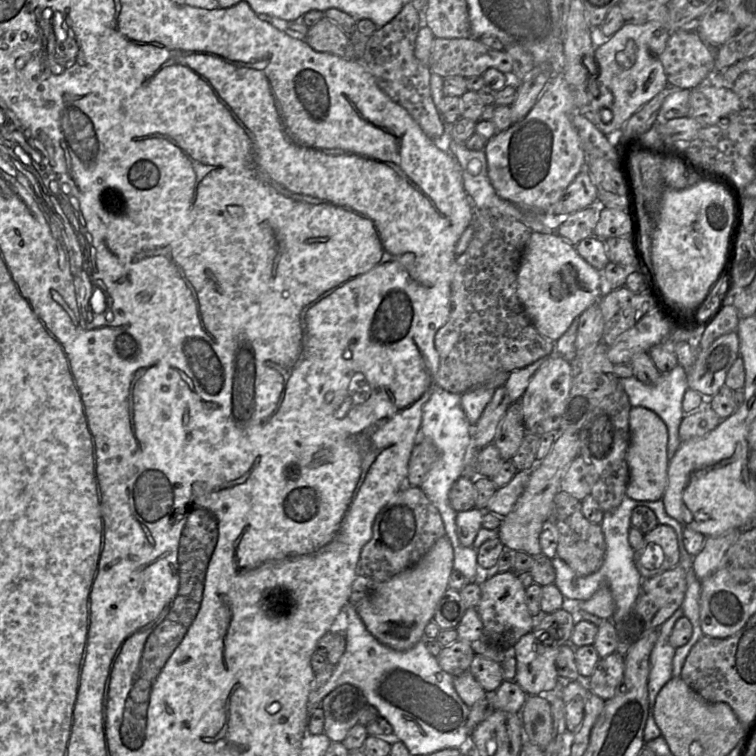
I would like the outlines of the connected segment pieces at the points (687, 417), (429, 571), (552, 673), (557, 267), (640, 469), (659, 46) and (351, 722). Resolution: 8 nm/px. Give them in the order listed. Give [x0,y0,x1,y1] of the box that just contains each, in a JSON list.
[[679,394,721,442],[355,535,453,651],[511,631,561,695],[517,232,605,342],[626,407,669,501],[590,21,671,137],[320,684,366,742]]

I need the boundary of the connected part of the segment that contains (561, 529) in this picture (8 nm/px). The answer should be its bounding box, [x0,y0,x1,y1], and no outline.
[547,491,606,576]

